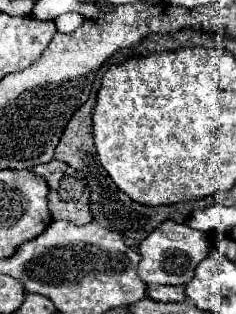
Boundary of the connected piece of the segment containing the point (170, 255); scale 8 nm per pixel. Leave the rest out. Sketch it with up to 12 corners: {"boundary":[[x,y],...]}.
{"boundary":[[166,219],[138,245],[148,287],[186,285],[208,233]]}

